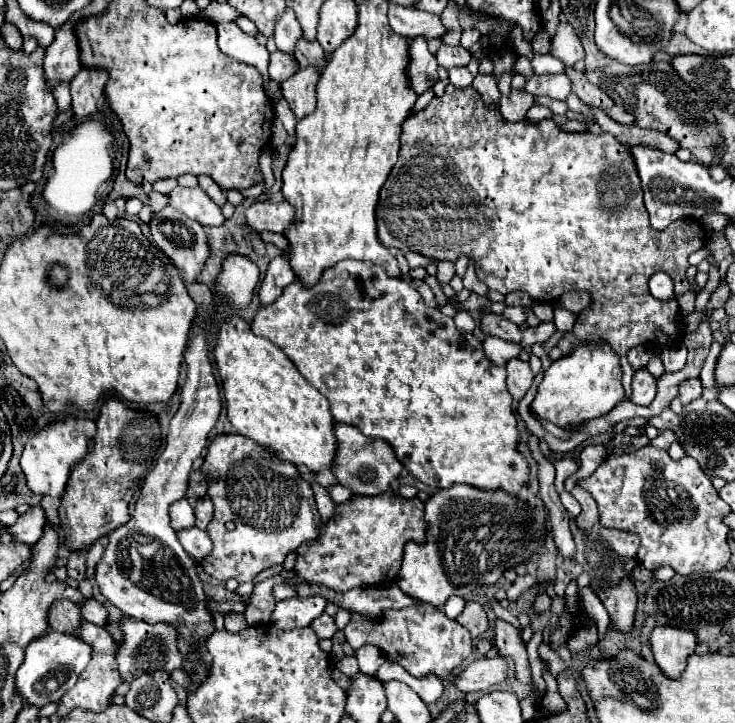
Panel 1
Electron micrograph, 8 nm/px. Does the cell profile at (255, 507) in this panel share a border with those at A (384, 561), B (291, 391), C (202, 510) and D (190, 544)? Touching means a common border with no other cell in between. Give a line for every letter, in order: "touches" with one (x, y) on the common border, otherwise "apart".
A: touches (306, 543)
B: touches (267, 449)
C: touches (213, 510)
D: touches (211, 549)

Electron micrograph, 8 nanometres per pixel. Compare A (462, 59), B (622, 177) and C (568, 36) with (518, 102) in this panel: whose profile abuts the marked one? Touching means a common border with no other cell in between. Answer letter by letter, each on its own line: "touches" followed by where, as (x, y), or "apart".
A: apart
B: touches (507, 119)
C: apart

